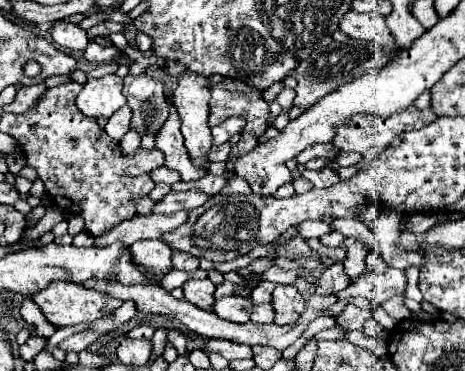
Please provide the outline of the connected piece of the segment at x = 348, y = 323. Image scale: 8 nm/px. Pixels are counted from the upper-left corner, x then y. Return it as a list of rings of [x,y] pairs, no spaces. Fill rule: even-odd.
[[[347,304],[345,310],[337,316],[337,324],[349,330],[363,330],[363,324],[373,316],[373,310],[361,310],[355,304]]]

